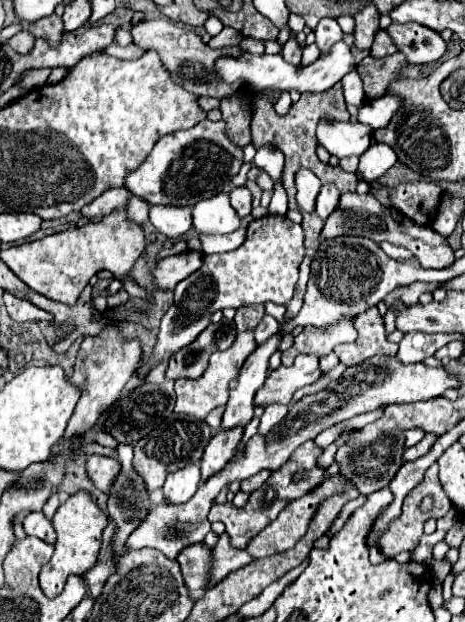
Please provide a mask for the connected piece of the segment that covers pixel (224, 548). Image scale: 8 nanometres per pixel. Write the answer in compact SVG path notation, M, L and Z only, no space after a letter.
M223 534L215 548L213 548L213 560L211 560L211 586L215 586L221 578L225 578L229 572L237 570L237 568L243 568L245 564L249 564L253 560L251 554L247 554L245 550L237 550L231 546L229 542L229 536Z

